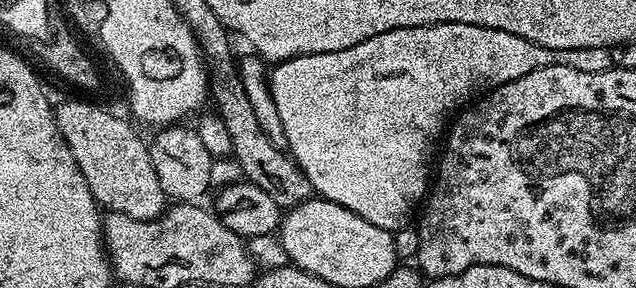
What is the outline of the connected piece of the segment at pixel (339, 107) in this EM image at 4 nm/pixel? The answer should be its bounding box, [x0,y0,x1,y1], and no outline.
[269,24,567,233]

